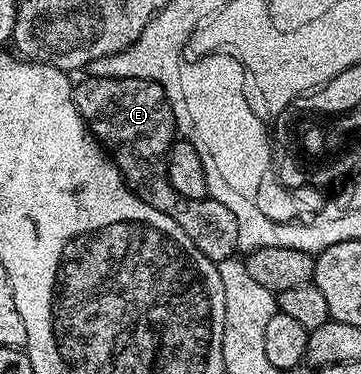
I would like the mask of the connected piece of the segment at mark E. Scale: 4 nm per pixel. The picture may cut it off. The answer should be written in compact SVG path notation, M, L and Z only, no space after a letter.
M82 78L82 82L78 81L73 87L77 111L89 133L101 143L105 153L119 168L126 186L139 196L139 200L171 216L171 220L187 232L187 240L191 240L191 244L195 244L195 248L199 248L199 252L212 262L219 263L234 257L239 250L235 213L212 200L189 202L171 188L167 160L178 128L173 105L169 103L163 87L138 78Z

